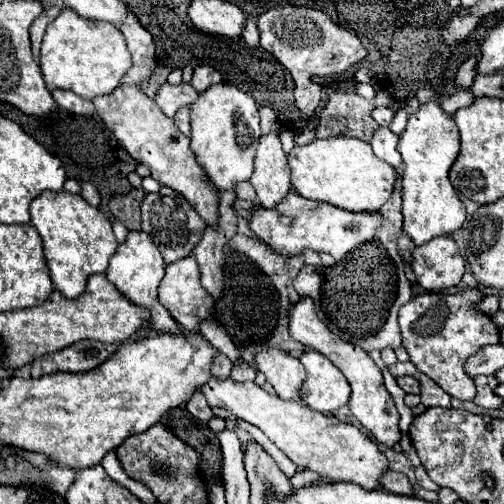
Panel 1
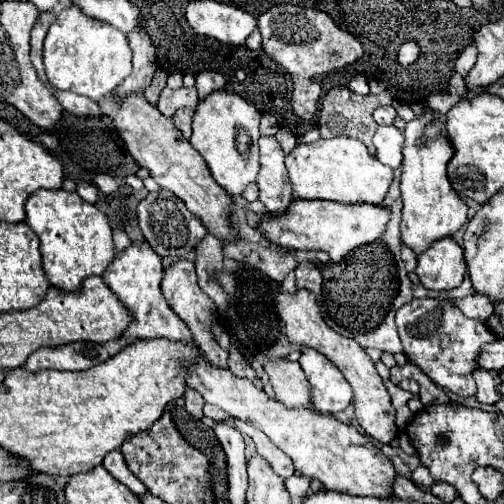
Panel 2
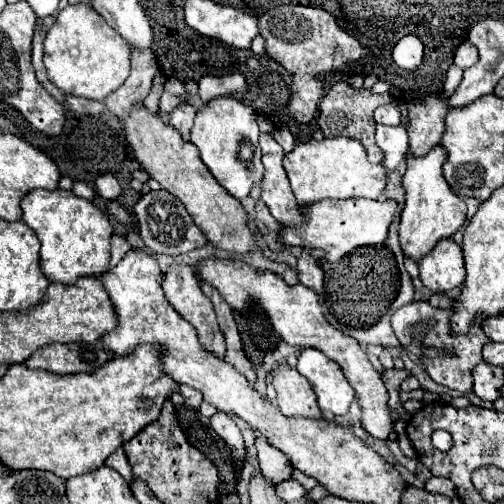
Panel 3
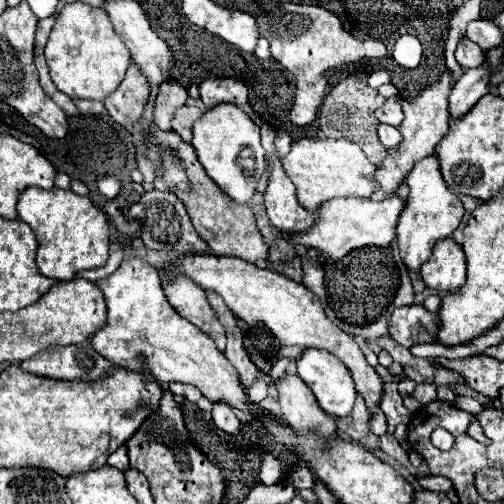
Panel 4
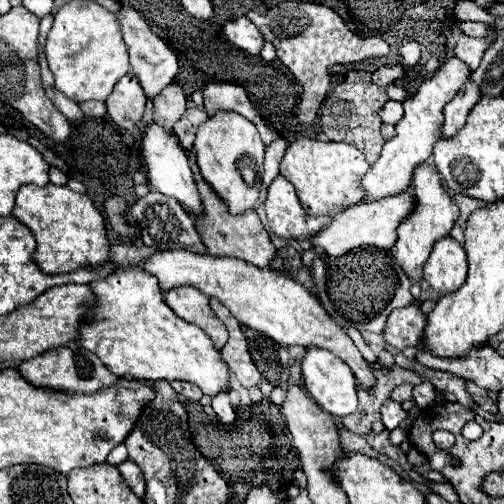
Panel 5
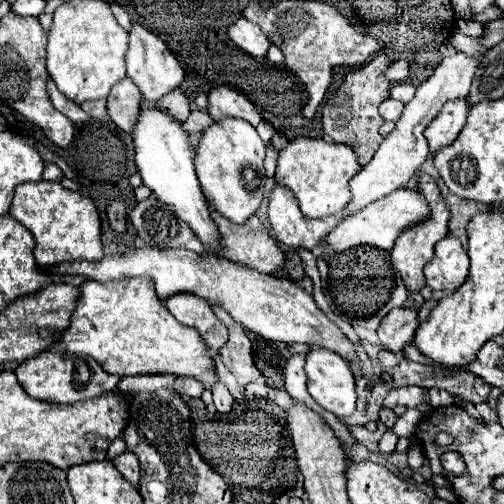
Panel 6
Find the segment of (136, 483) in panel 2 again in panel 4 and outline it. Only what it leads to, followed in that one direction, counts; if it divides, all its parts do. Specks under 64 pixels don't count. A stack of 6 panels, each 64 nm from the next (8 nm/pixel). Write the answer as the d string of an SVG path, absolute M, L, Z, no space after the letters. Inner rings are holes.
M120 446L116 452L112 452L108 456L108 464L114 466L114 468L120 468L120 470L126 470L128 468L128 452L124 446Z

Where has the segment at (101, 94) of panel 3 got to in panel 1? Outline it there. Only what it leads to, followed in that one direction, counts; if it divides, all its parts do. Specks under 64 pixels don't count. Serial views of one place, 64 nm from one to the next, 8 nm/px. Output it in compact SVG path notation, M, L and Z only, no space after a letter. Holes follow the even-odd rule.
M64 8L46 28L40 54L40 70L50 88L72 90L88 100L110 94L120 84L122 76L132 68L124 36L114 24L86 20L70 8Z

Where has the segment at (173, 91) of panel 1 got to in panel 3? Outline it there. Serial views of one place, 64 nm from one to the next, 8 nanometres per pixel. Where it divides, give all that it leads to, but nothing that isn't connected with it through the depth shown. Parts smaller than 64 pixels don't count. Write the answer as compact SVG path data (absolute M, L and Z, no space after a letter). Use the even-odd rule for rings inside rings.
M162 94L162 98L160 98L160 108L164 110L164 112L172 112L178 104L182 104L182 102L186 102L188 100L188 94L180 100L180 98L174 98L174 96L170 96L170 94Z

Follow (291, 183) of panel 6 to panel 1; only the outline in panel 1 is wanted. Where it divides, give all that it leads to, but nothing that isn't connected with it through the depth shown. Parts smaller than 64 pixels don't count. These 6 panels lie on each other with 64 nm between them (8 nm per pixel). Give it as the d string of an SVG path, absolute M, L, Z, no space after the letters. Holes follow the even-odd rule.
M344 136L314 140L306 146L294 146L288 154L288 164L292 170L292 188L296 194L308 200L320 200L356 212L380 210L380 206L392 194L398 174L396 168L376 158L370 144Z

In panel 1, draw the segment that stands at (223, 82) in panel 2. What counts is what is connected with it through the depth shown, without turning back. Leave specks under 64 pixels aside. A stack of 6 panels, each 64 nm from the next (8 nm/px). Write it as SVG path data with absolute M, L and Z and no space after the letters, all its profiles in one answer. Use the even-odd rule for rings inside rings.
M198 66L198 68L194 70L194 78L192 78L190 84L192 84L198 92L204 92L204 90L208 90L212 84L220 84L220 82L222 82L220 72L212 70L210 66Z

